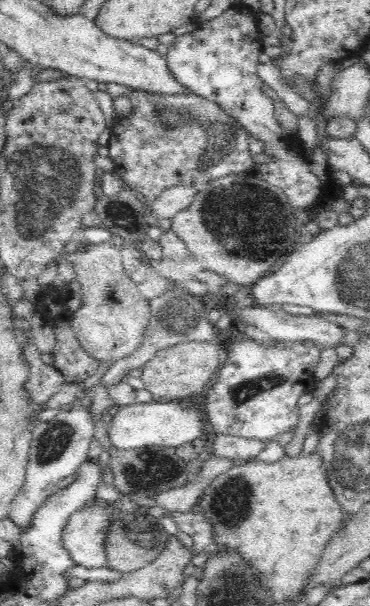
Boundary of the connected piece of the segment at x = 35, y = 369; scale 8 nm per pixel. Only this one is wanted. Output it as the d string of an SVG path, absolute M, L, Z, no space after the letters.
M17 320L17 326L22 329L24 337L24 357L30 365L30 381L28 390L32 392L32 399L38 403L45 404L62 391L65 385L63 375L53 366L42 362L36 344L33 342L33 335L30 333L31 326L28 320Z

